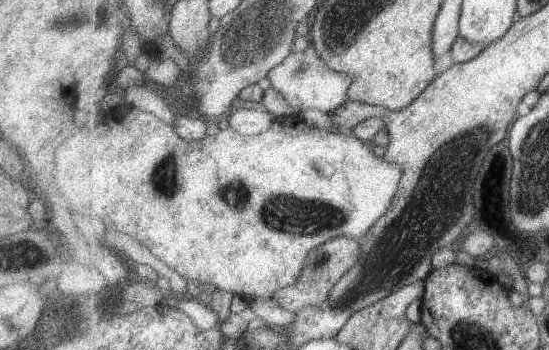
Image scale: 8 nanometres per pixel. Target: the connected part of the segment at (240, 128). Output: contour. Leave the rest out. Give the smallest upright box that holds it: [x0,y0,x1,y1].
[229,107,275,136]

